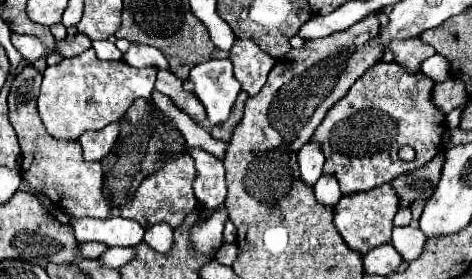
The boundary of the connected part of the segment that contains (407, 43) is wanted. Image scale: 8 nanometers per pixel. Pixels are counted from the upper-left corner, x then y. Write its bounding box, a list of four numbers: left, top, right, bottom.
[389,37,435,73]

